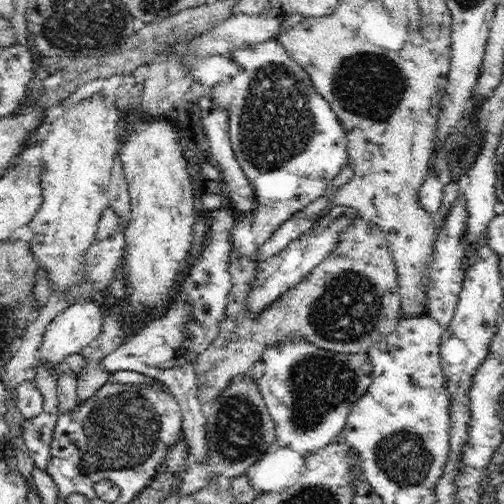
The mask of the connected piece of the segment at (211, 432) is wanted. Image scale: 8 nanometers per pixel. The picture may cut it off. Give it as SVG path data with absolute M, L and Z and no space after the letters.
M252 374L234 380L220 393L219 398L212 402L206 421L207 457L203 463L189 464L178 490L180 498L206 487L209 481L229 481L246 475L248 468L260 460L276 440L275 422Z

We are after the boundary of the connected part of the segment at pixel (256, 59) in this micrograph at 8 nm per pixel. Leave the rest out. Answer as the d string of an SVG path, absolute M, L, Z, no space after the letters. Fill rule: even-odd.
M277 38L251 45L249 48L234 49L225 53L205 57L198 57L198 55L195 57L186 57L183 62L185 62L185 66L191 70L193 80L200 82L215 104L217 104L219 108L225 108L229 114L230 143L237 161L243 168L244 174L254 187L257 200L254 203L254 208L249 213L245 213L245 217L233 226L231 231L231 251L242 256L252 256L266 240L269 240L274 234L274 231L280 228L281 224L284 224L289 218L292 218L299 210L304 209L306 205L318 200L327 191L328 185L341 173L342 167L348 161L348 140L346 138L346 131L344 131L340 119L336 117L336 113L334 113L332 107L330 107L330 103L314 90L310 75L290 57Z

